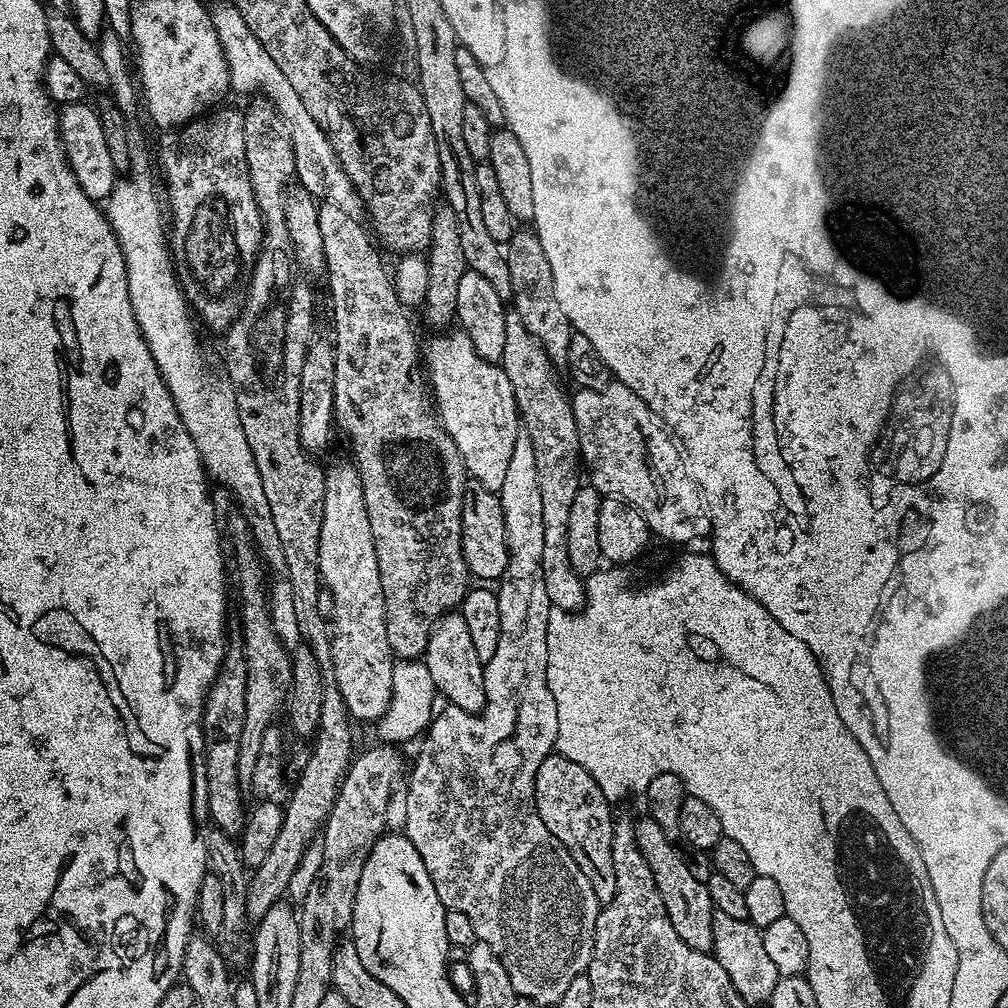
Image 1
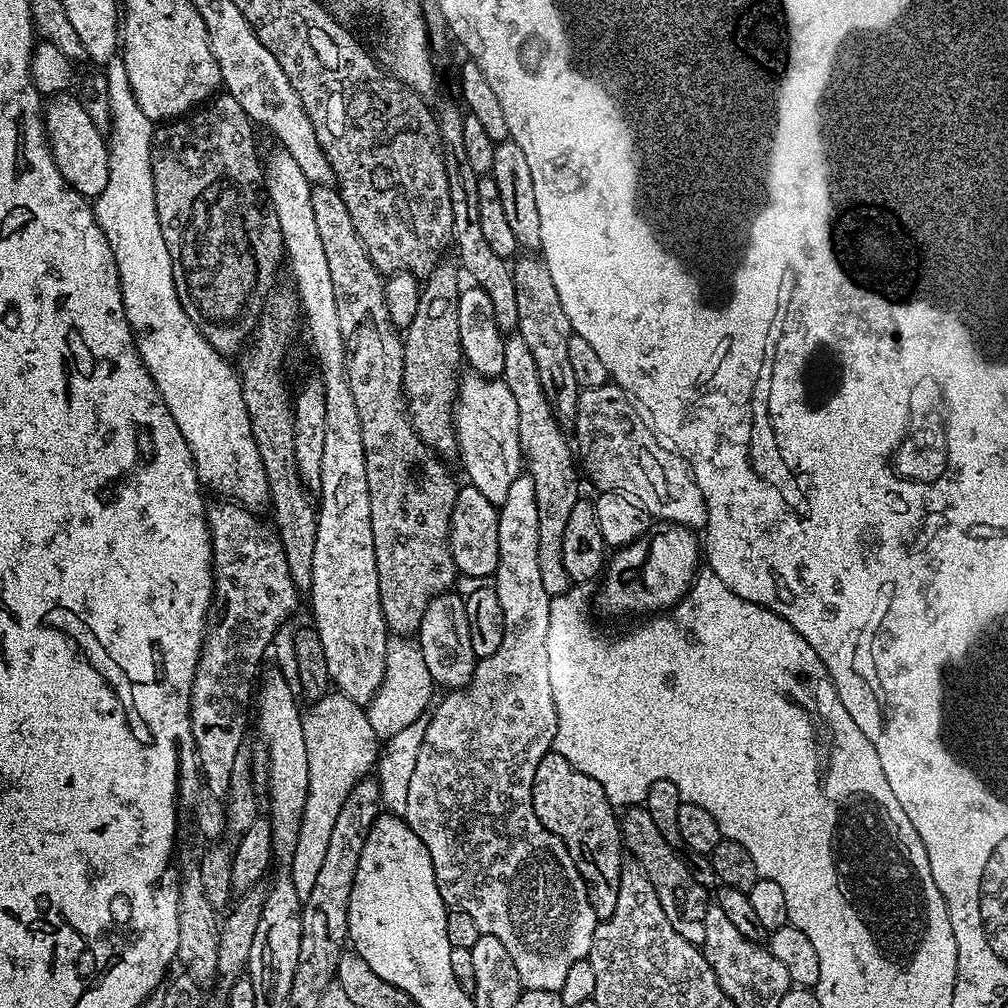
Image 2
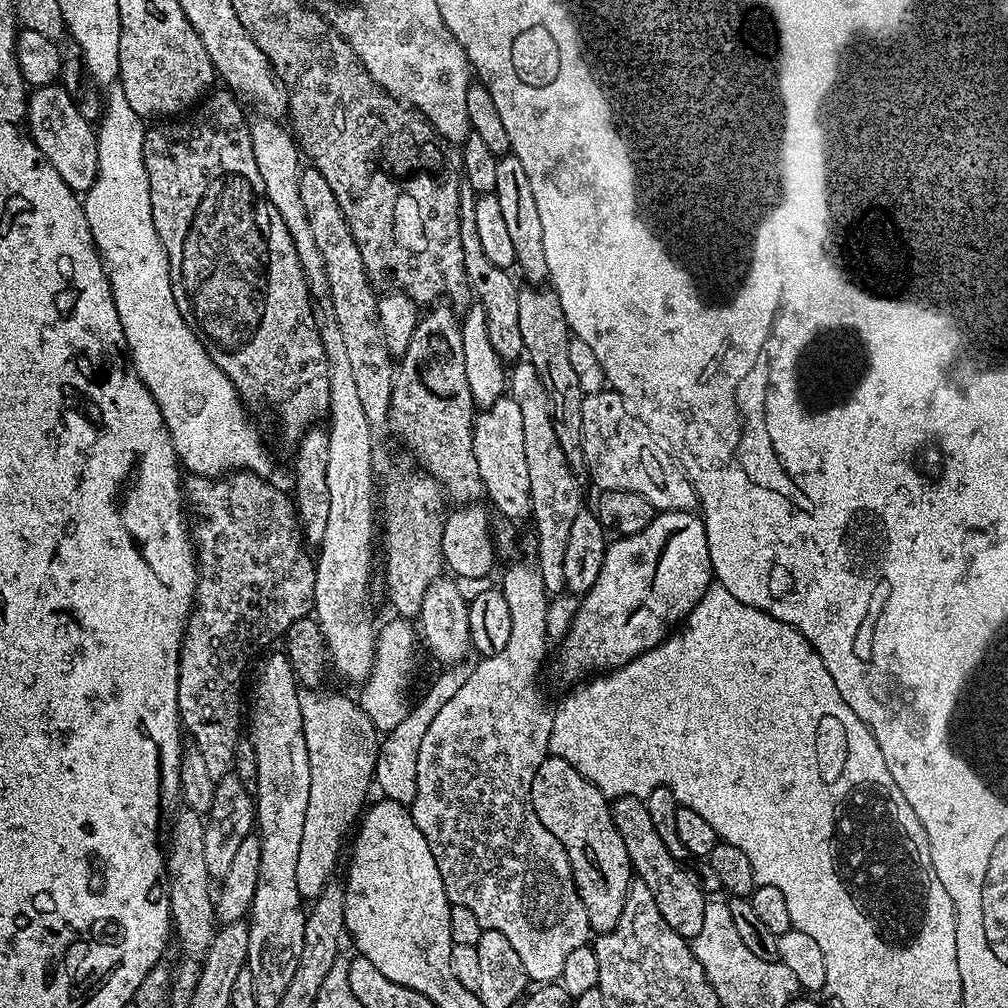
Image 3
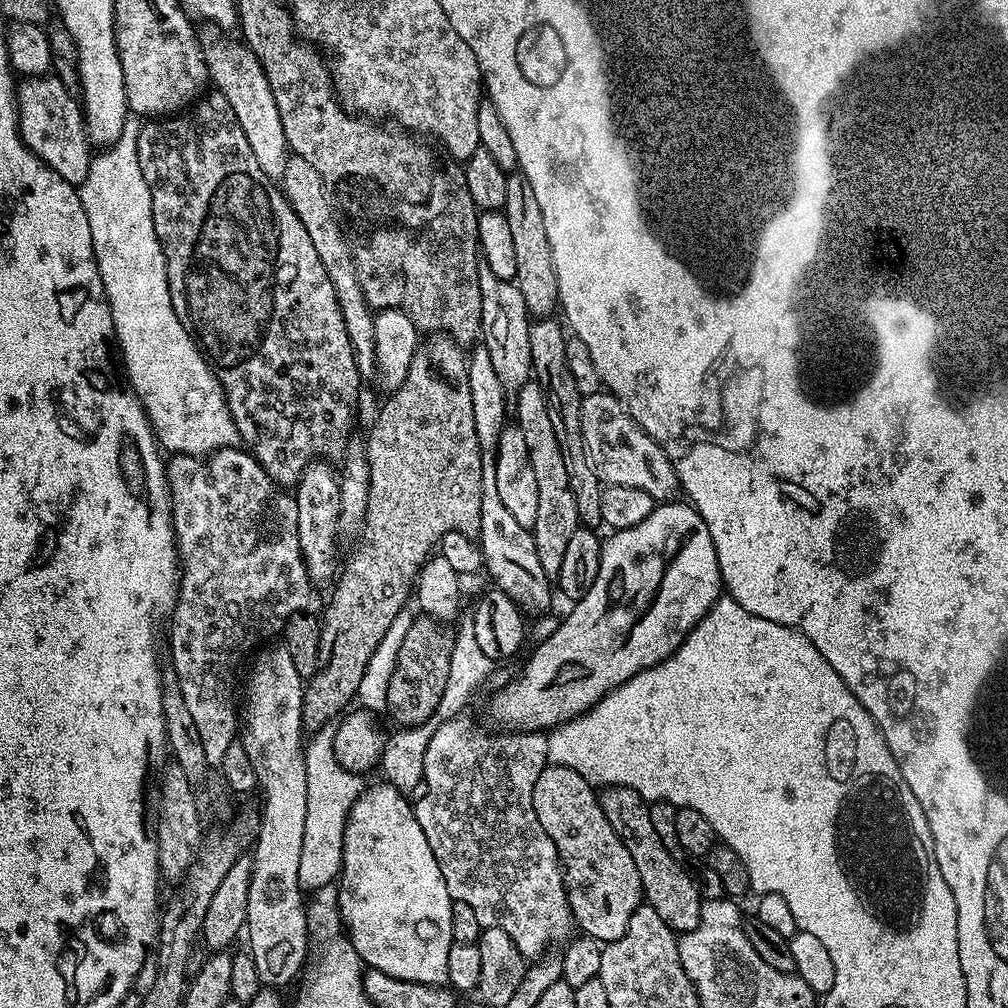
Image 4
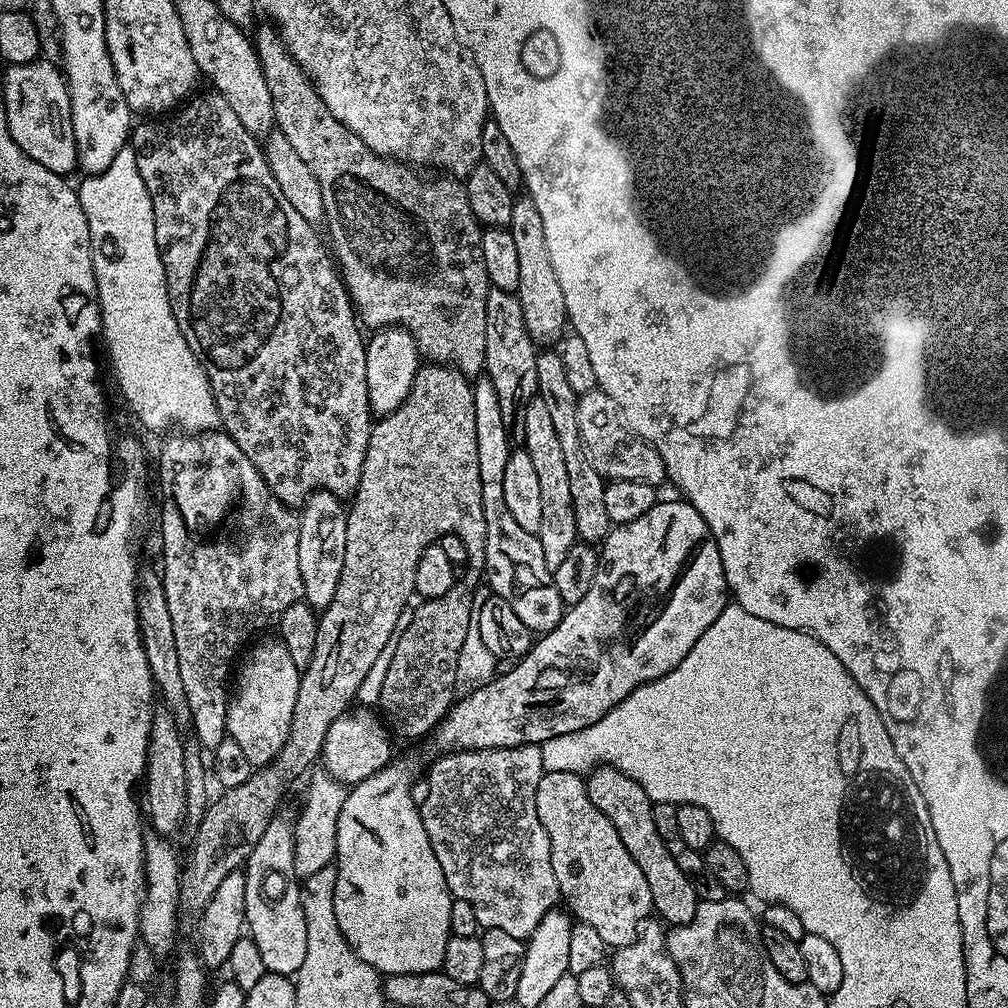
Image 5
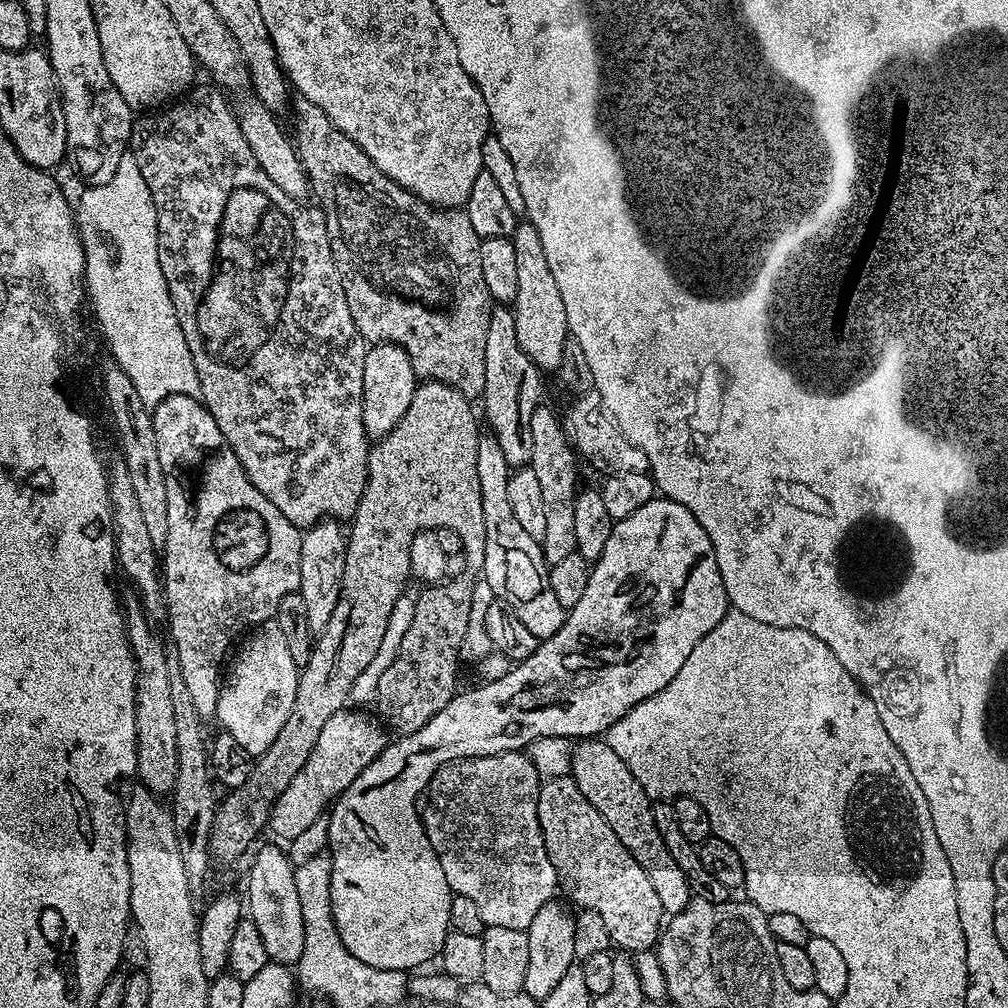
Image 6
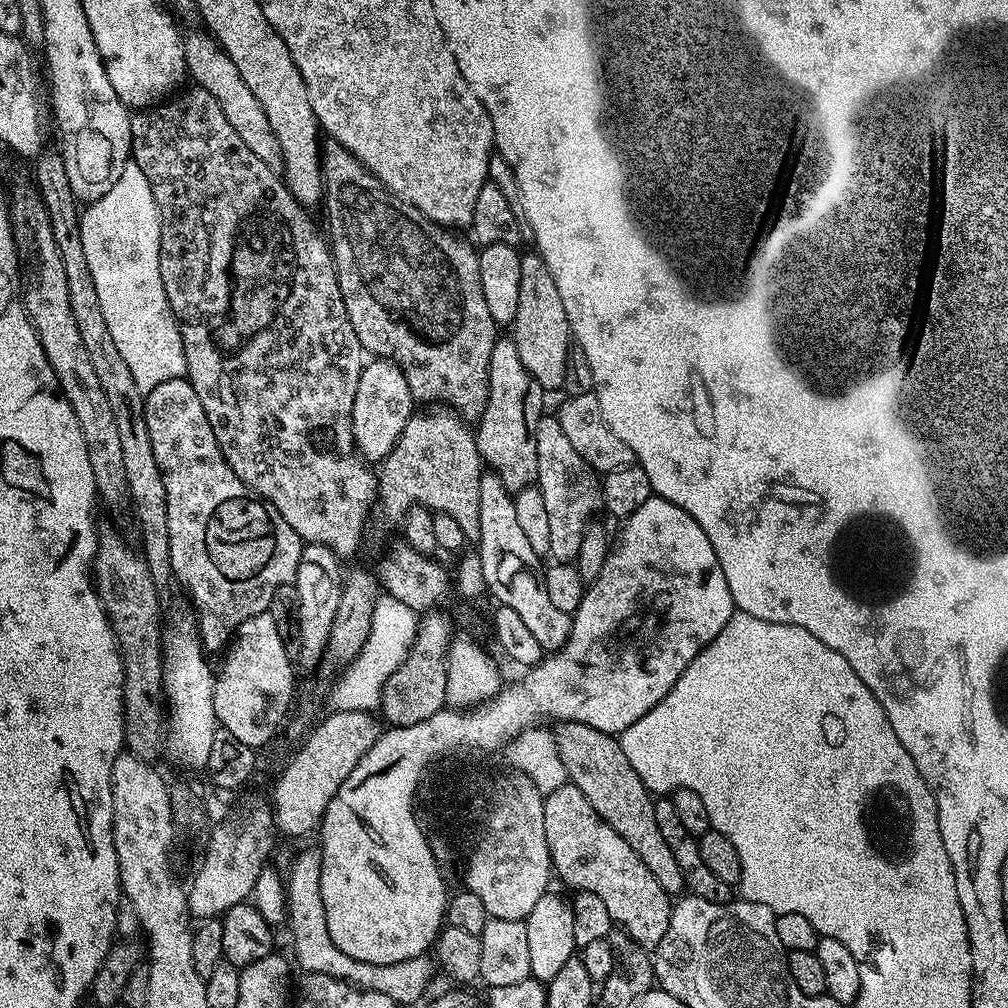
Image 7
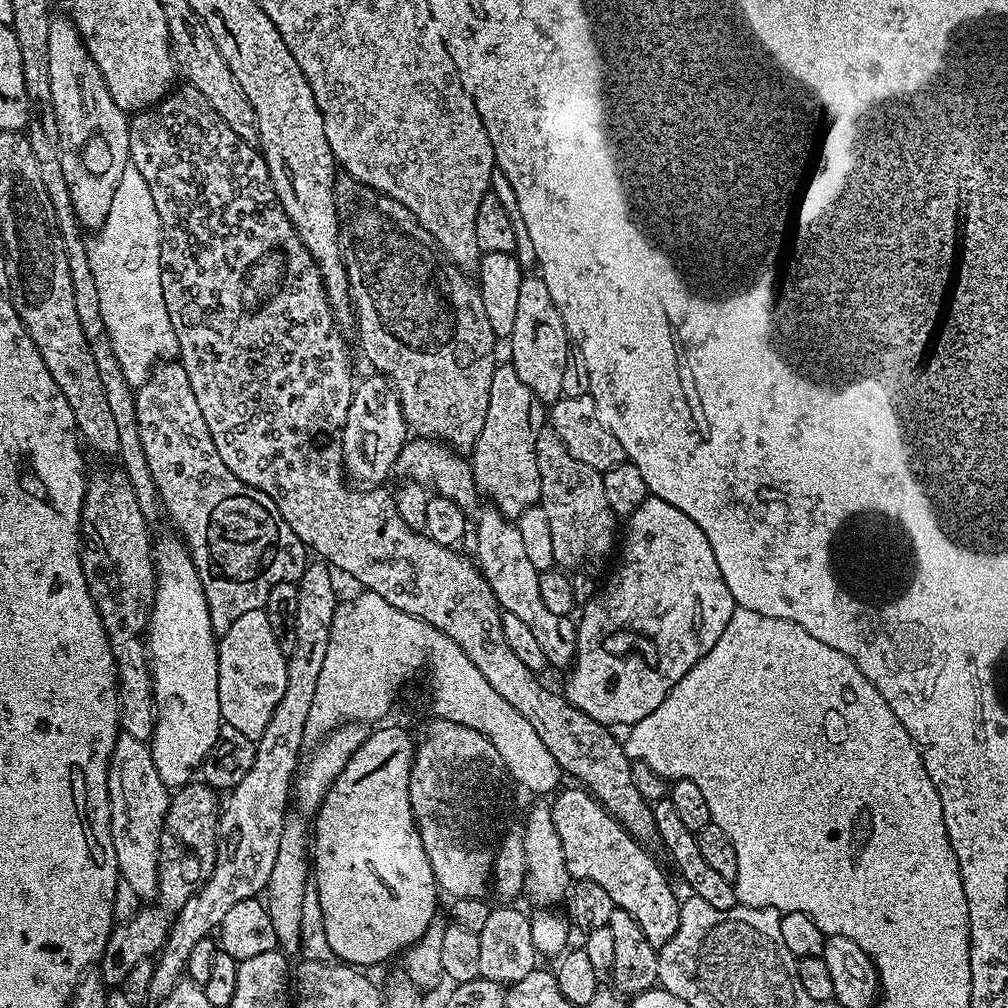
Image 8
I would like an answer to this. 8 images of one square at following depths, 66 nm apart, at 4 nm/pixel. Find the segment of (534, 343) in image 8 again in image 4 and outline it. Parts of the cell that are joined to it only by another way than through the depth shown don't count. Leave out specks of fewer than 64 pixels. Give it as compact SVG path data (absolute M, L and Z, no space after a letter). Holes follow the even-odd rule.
M522 171L511 173L506 182L506 202L502 209L506 223L510 225L510 235L514 241L514 251L518 270L514 283L522 290L522 298L526 298L529 313L536 318L548 318L557 311L560 295L558 294L558 278L554 270L554 258L550 254L550 238L546 238L546 222L542 218L542 210L534 199L534 190L530 186L530 178Z

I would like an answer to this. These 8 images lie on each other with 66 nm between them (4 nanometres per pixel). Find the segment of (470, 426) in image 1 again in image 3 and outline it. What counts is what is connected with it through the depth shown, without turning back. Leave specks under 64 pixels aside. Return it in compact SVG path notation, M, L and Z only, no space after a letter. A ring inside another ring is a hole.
M511 395L501 396L494 406L483 409L472 425L474 458L478 460L478 474L484 483L487 503L500 511L501 517L513 522L527 517L532 511L530 498L530 470L526 467L526 449L522 434L522 410Z

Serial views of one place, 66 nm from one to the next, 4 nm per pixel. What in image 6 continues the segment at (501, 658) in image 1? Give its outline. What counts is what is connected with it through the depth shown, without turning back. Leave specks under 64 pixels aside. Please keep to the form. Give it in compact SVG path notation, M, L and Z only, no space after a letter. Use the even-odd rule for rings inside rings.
M503 752L493 756L470 756L467 760L453 760L450 764L444 764L432 776L426 789L426 800L428 805L423 805L422 819L424 829L430 838L430 846L434 846L434 854L438 854L438 862L442 862L442 874L446 874L446 882L451 886L455 895L462 898L470 898L474 901L474 907L478 909L478 914L482 914L482 922L485 926L506 926L510 930L528 929L534 919L534 914L541 910L542 906L554 900L558 892L554 866L546 854L546 846L542 838L542 826L538 822L538 794L542 777L534 766L531 755L519 752Z

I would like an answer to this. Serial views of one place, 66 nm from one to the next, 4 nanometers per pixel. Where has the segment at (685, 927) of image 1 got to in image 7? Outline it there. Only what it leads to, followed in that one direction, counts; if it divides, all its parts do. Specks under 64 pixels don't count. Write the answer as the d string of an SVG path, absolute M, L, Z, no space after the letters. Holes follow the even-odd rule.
M560 722L555 728L556 749L565 777L586 794L586 802L590 802L596 813L630 845L630 850L646 862L646 868L654 874L662 890L669 894L683 893L682 870L658 831L658 818L654 818L653 793L649 792L642 778L638 778L638 770L630 766L630 758L626 758L619 739L611 732L594 730L594 726L585 724Z

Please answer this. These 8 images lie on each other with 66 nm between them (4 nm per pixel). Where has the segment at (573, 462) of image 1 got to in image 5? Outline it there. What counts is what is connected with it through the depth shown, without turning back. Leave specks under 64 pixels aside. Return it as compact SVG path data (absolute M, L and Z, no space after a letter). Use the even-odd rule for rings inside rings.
M539 398L529 400L526 406L522 435L524 435L523 447L528 451L530 458L534 462L534 470L538 473L538 487L540 487L542 493L542 526L538 533L542 542L542 558L546 558L546 566L550 570L555 570L566 559L566 554L570 554L570 550L577 544L578 539L575 530L574 507L571 506L569 475L566 474L565 457L558 444L553 419L549 417L549 410Z

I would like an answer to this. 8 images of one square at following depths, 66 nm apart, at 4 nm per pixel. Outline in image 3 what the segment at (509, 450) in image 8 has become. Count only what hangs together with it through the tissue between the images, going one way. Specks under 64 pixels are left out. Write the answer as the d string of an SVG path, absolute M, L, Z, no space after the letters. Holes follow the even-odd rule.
M467 186L461 187L460 229L462 230L464 273L468 279L469 289L474 293L482 310L486 310L486 327L494 350L498 350L498 354L504 361L516 362L525 355L521 327L518 326L518 298L521 289L516 286L517 277L509 269L494 266L494 262L490 262L490 258L486 258L486 253L482 251L482 242L478 239L478 225L474 222L475 205L476 196L472 189Z

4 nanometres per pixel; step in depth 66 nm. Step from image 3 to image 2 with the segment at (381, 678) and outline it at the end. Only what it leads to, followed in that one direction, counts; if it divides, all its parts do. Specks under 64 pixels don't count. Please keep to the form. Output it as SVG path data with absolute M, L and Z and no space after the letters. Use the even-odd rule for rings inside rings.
M393 635L387 642L386 674L383 675L382 686L374 698L366 706L370 725L380 740L385 740L401 730L407 728L412 722L421 719L431 705L432 692L436 685L430 678L419 643L409 637Z

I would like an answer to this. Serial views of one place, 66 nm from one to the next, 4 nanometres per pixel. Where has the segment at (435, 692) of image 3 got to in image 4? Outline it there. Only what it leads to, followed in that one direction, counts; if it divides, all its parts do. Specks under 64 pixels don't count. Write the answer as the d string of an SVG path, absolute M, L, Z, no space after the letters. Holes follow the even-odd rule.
M471 610L465 611L459 617L459 624L460 626L458 630L456 629L453 637L450 675L446 678L446 690L440 700L438 712L422 724L395 729L396 732L384 741L378 765L379 769L382 770L383 779L387 783L392 784L405 794L412 793L411 791L414 789L414 791L417 791L423 783L426 748L429 745L430 738L434 736L434 730L465 709L463 708L464 704L469 702L472 694L480 684L485 682L492 668L494 668L494 662L479 648L478 640L475 637L474 614Z

